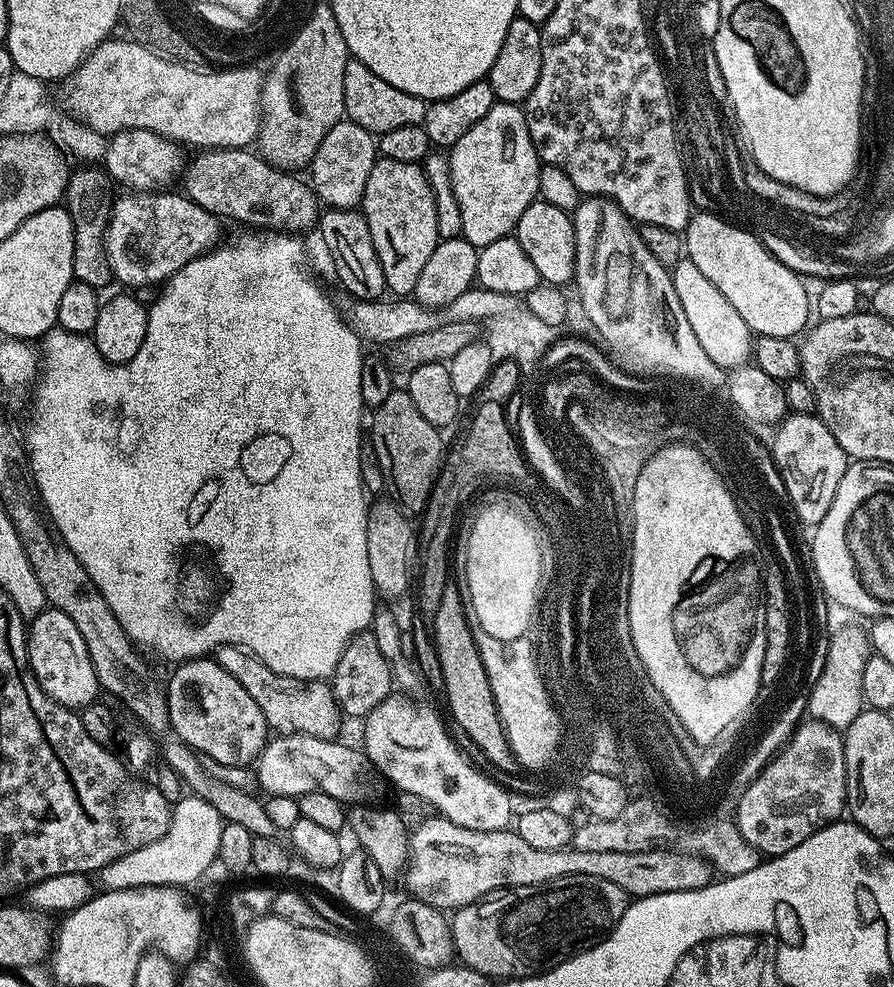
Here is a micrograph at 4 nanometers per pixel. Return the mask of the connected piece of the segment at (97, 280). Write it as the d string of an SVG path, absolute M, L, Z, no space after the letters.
M80 166L68 177L68 189L64 191L63 207L70 214L70 222L74 224L74 266L72 275L83 284L97 290L104 290L108 283L113 283L112 268L108 265L106 237L108 224L112 221L112 205L114 181L107 171L100 166Z

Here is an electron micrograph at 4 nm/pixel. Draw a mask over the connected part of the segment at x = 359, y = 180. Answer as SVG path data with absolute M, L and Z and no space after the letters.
M340 119L323 138L310 163L310 183L317 201L329 209L356 208L364 199L366 178L376 165L377 159L377 137L353 120Z

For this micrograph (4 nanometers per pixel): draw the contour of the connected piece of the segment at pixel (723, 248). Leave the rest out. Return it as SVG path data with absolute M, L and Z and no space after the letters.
M697 211L682 233L687 259L692 260L694 266L698 266L698 270L702 270L702 274L706 274L706 278L710 278L714 286L718 286L718 290L722 290L726 302L730 302L730 306L734 306L734 310L742 314L742 322L746 322L746 326L751 328L756 336L799 337L809 327L808 312L810 316L810 292L808 296L802 276L772 256L764 248L761 237L755 231L747 232L744 228L735 228L727 223L730 222L723 216L716 216L708 211Z

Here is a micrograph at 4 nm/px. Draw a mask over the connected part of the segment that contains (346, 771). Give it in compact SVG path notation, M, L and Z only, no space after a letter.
M277 735L260 753L256 762L256 780L266 790L265 793L273 796L299 798L302 793L322 792L345 804L359 803L367 793L377 790L379 779L368 756L359 747L352 748L341 742L310 735Z

